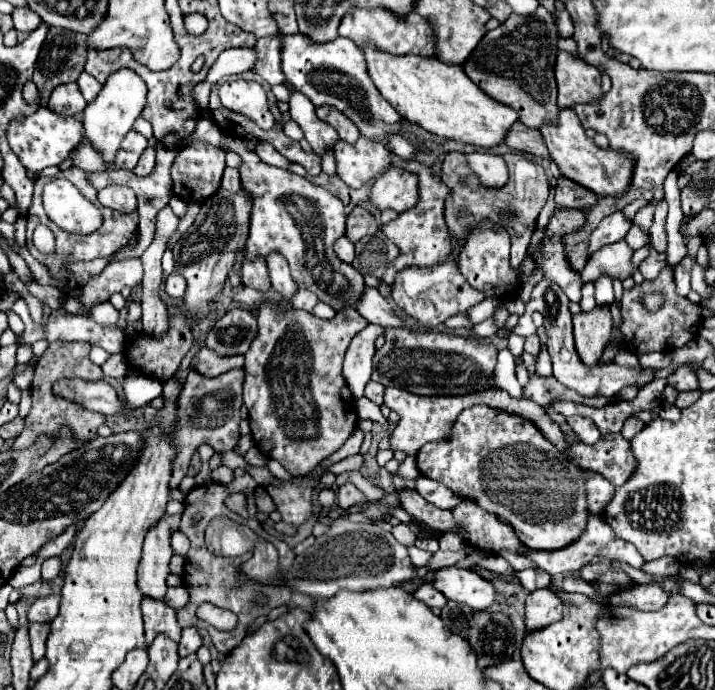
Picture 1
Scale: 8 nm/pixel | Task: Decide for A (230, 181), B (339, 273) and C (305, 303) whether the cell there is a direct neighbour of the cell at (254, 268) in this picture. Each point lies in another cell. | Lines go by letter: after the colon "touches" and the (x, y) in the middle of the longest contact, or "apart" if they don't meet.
A: apart
B: touches (254, 257)
C: apart

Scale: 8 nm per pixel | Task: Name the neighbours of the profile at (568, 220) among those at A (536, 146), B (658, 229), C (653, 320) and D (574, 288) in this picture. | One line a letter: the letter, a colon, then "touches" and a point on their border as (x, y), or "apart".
A: apart
B: apart
C: apart
D: touches (553, 239)

